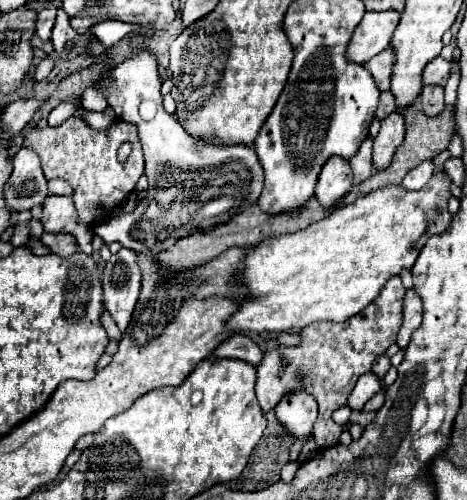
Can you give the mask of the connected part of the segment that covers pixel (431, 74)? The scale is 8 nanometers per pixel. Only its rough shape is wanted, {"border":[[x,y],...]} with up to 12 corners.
{"border":[[434,58],[422,72],[422,84],[444,86],[450,62]]}

